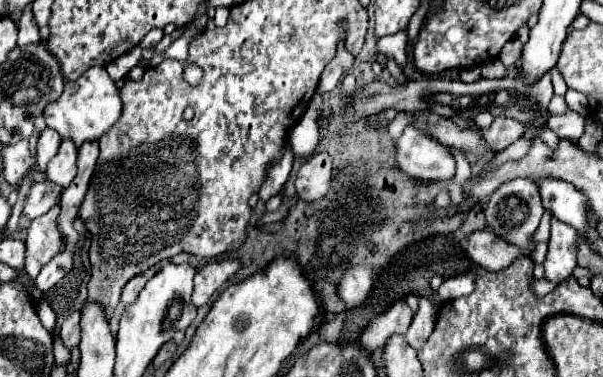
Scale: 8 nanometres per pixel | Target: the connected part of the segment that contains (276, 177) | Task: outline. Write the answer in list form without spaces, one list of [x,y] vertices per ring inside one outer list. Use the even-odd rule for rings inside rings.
[[[287,144],[285,150],[283,150],[281,160],[279,160],[277,164],[273,164],[273,168],[271,168],[271,172],[269,172],[269,176],[267,176],[267,180],[263,182],[263,188],[259,190],[259,198],[261,198],[263,202],[267,202],[271,196],[275,196],[275,194],[279,194],[279,192],[283,190],[283,184],[285,184],[287,178],[289,178],[291,166],[293,166],[293,154],[291,154],[291,148],[289,148],[289,144]]]

